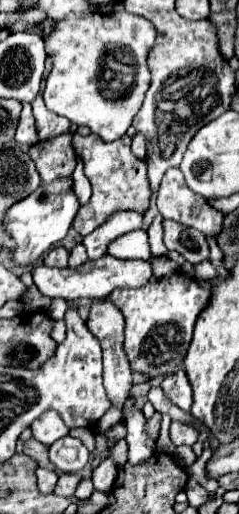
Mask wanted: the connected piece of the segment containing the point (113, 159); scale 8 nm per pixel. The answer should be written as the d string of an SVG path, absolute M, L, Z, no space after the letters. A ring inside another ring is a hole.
M74 133L72 145L74 145L76 153L80 153L80 157L84 159L84 173L92 183L92 197L86 205L80 207L80 211L76 213L74 223L72 223L72 227L82 237L86 237L90 231L94 231L94 227L100 227L102 223L106 223L106 219L110 219L110 215L114 211L138 211L138 213L148 211L152 191L148 185L146 161L138 159L132 153L128 135L124 135L118 141L106 143L94 133L90 133L86 137Z

